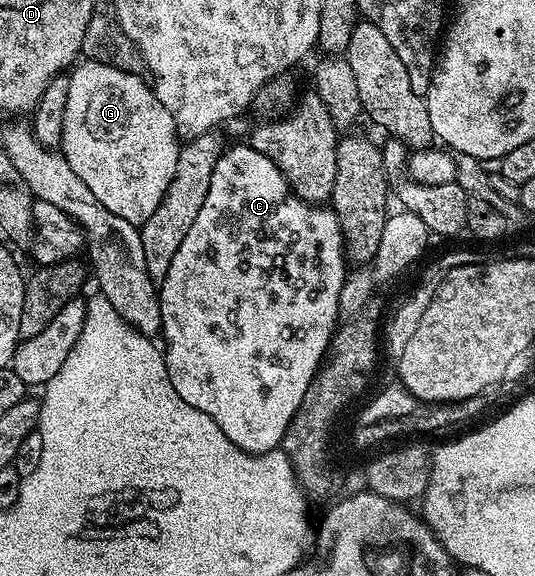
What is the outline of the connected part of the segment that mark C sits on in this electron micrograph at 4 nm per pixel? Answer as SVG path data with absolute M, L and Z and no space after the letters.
M241 144L233 150L232 147L225 149L214 164L214 176L210 176L210 192L206 192L206 201L198 211L198 217L194 220L190 232L186 232L186 240L182 240L174 261L170 263L170 272L164 274L164 280L158 286L160 328L165 342L162 346L164 363L168 369L170 384L174 384L174 392L178 392L178 396L182 396L182 400L186 400L190 408L206 412L206 416L210 416L210 420L214 420L214 424L222 428L226 440L233 442L239 450L245 450L247 454L265 454L277 449L341 321L339 293L342 292L345 275L344 237L335 212L320 204L303 202L300 197L293 194L288 187L286 176L282 176L274 160L262 156L262 152L258 152L254 146Z

